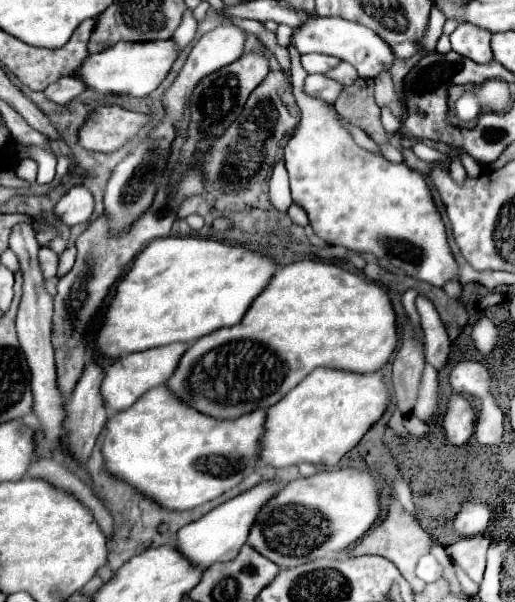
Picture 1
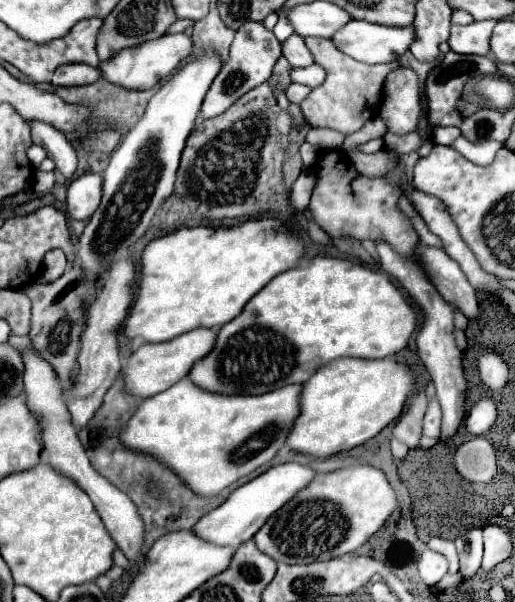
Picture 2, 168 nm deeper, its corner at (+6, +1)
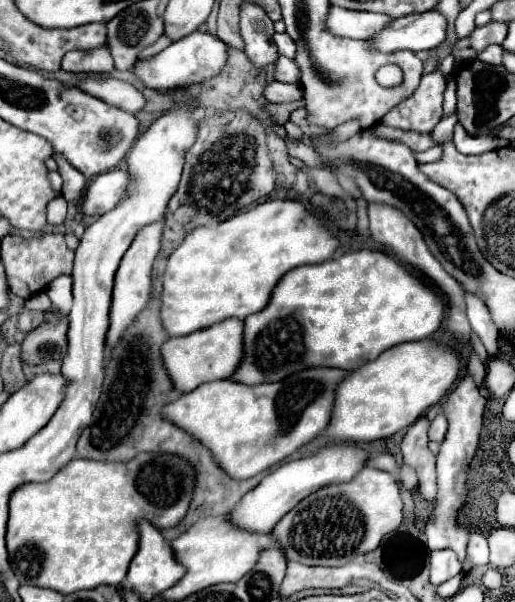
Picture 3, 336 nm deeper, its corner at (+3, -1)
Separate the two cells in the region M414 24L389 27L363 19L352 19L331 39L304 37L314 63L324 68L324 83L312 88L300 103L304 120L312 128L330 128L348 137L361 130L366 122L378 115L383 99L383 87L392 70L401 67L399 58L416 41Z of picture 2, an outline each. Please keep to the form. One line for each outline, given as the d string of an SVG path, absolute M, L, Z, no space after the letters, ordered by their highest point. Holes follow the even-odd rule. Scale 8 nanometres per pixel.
M352 19L344 28L335 32L331 38L336 48L348 56L366 64L382 64L399 60L416 41L417 32L414 24L407 27L389 27L363 19Z
M304 37L314 63L324 68L324 83L312 88L308 96L300 103L304 120L312 128L330 128L348 137L361 130L366 122L378 115L383 99L383 87L392 70L401 67L399 60L382 64L366 64L355 60L336 48L331 39L322 37Z

